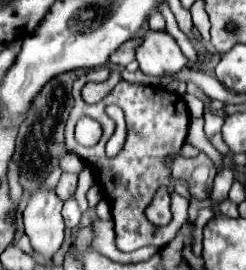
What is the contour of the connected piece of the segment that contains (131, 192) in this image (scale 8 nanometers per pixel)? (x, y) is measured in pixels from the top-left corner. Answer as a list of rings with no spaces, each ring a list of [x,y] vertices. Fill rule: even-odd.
[[[88,73],[78,75],[78,79],[74,81],[74,91],[72,91],[74,109],[66,121],[66,147],[88,163],[88,167],[92,169],[92,173],[96,177],[96,183],[100,183],[100,187],[102,187],[104,197],[110,201],[112,217],[114,217],[114,225],[116,225],[114,231],[116,231],[118,249],[136,251],[144,245],[164,247],[176,235],[168,235],[168,227],[154,227],[144,217],[144,209],[154,195],[154,189],[160,185],[170,185],[172,183],[170,179],[194,179],[194,199],[208,199],[212,181],[214,181],[214,177],[166,177],[168,169],[172,169],[172,165],[176,165],[176,161],[180,161],[178,151],[182,149],[182,143],[188,133],[190,115],[188,115],[186,101],[178,93],[162,89],[162,87],[154,89],[154,87],[120,81],[104,101],[100,101],[96,105],[88,105],[80,97],[80,89],[84,87],[86,81],[88,81]],[[106,105],[120,105],[126,113],[126,125],[128,125],[126,145],[120,151],[120,157],[114,157],[114,159],[108,159],[104,153],[104,133],[102,133],[102,139],[94,147],[78,147],[76,139],[74,139],[74,125],[82,115],[88,115],[88,117],[100,121],[102,129],[104,129],[104,107]]]

